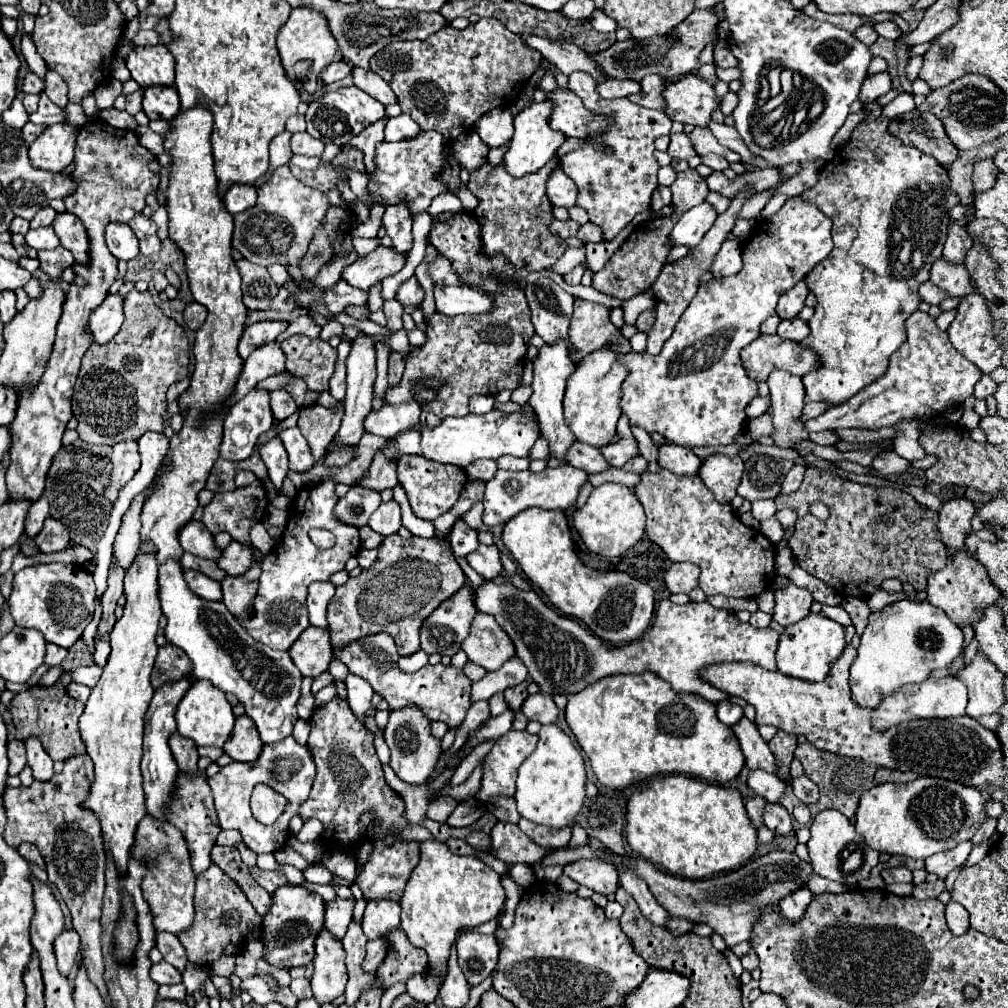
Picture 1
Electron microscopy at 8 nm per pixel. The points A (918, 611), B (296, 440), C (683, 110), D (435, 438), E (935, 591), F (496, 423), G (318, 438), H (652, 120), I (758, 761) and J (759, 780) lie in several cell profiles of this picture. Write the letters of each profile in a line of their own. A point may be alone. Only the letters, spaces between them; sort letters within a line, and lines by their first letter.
A
B
C
D F
E
G
H
I
J

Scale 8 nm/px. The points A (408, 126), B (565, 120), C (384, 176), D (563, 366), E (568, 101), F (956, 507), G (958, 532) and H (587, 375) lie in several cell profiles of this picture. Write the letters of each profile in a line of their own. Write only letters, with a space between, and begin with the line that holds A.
A
B E
C
D
F G
H

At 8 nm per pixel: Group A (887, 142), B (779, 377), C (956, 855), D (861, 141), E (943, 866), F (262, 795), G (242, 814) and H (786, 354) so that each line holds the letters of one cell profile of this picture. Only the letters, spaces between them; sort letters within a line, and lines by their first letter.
A D
B
C E
F
G
H

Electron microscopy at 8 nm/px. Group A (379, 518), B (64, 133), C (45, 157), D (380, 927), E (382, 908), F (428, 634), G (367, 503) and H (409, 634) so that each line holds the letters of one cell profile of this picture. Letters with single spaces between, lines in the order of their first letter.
A
B C
D E
F
G
H

